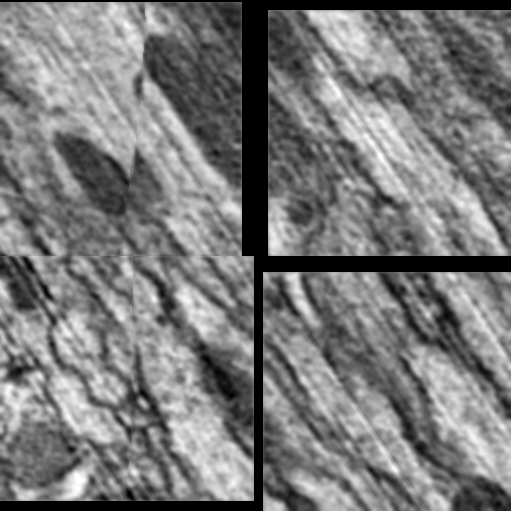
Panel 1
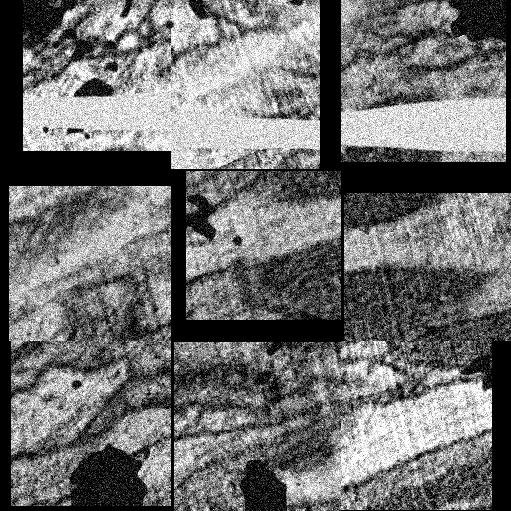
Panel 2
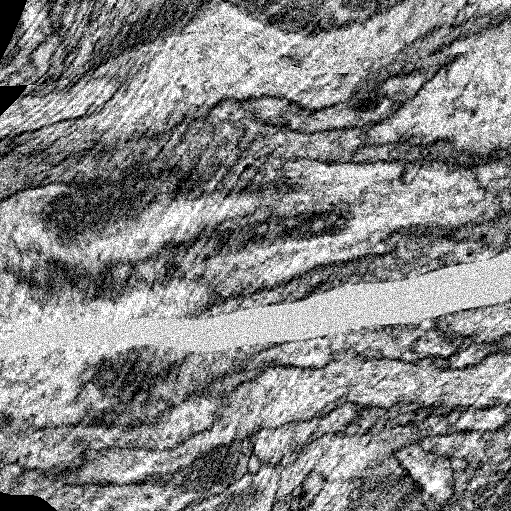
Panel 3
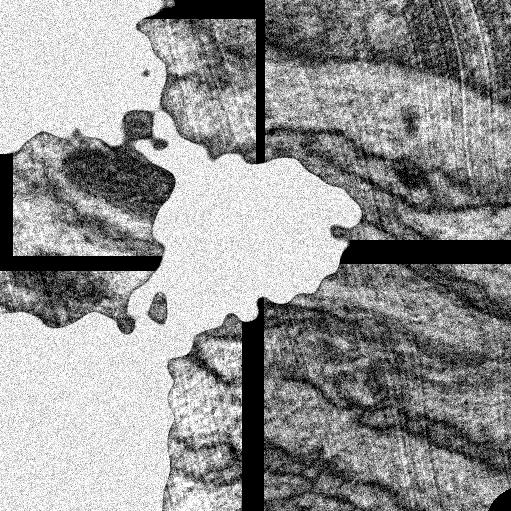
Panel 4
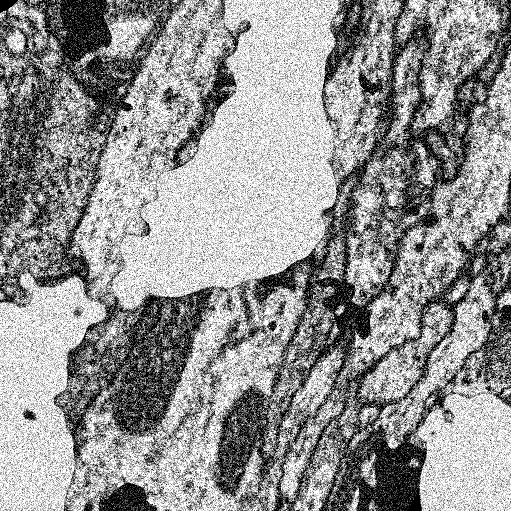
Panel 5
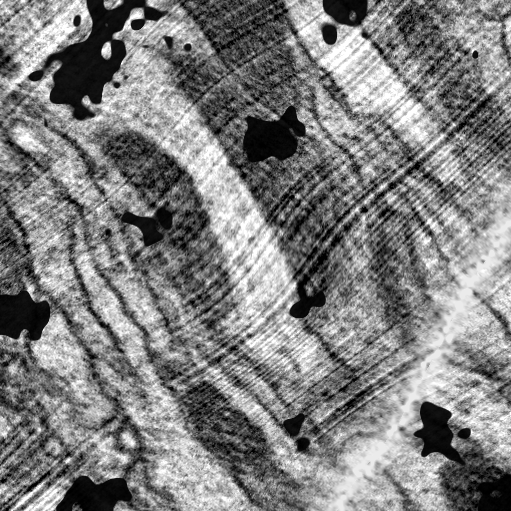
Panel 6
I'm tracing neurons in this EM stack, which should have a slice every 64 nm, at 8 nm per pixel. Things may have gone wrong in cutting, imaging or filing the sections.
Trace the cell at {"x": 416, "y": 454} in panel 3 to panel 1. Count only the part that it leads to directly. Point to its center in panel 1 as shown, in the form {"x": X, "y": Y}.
{"x": 74, "y": 485}

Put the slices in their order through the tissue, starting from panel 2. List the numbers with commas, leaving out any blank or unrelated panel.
2, 6, 1, 5, 4, 3

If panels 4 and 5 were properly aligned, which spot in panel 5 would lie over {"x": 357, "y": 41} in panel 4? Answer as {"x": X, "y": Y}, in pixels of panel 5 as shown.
{"x": 87, "y": 147}

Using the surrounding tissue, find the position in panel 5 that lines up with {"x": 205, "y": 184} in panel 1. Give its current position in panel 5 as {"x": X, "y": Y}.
{"x": 232, "y": 315}

